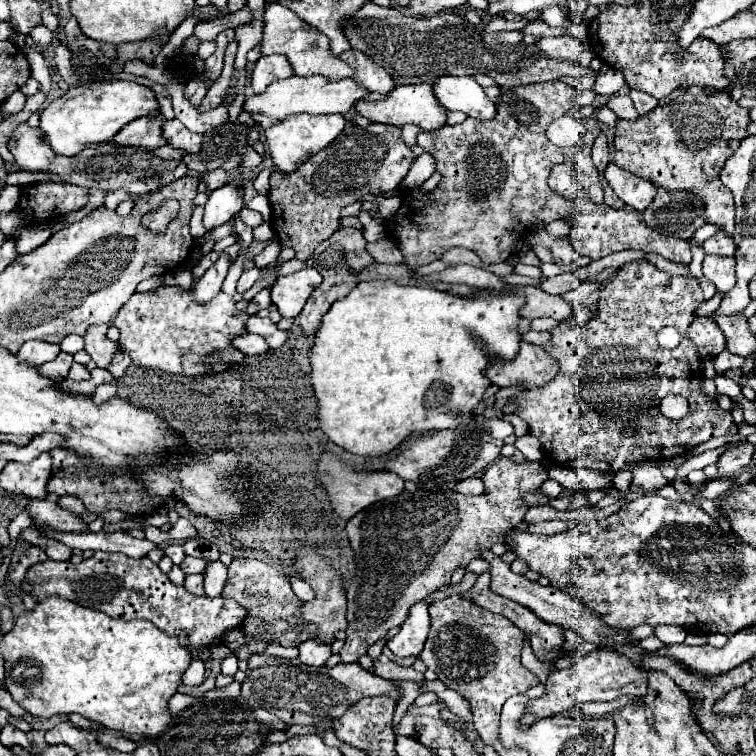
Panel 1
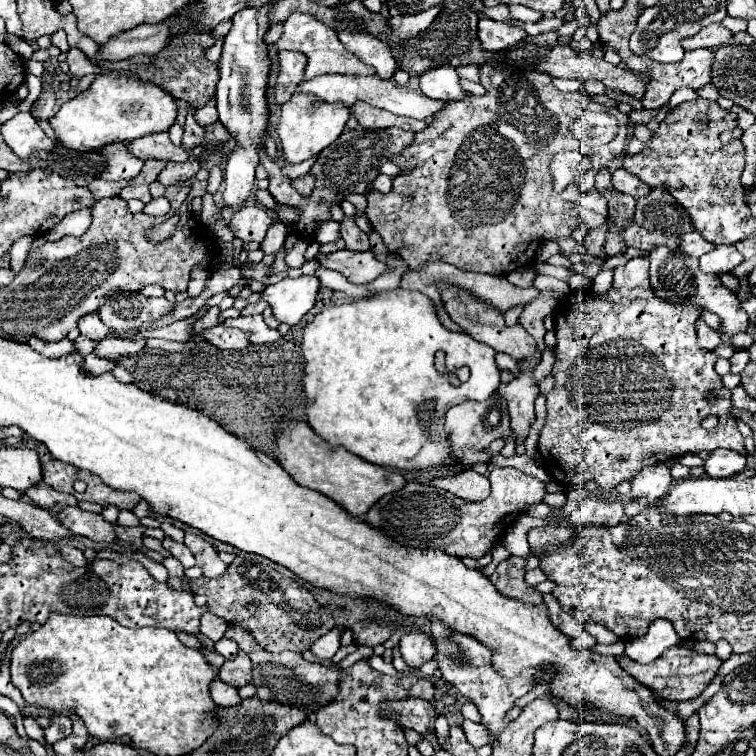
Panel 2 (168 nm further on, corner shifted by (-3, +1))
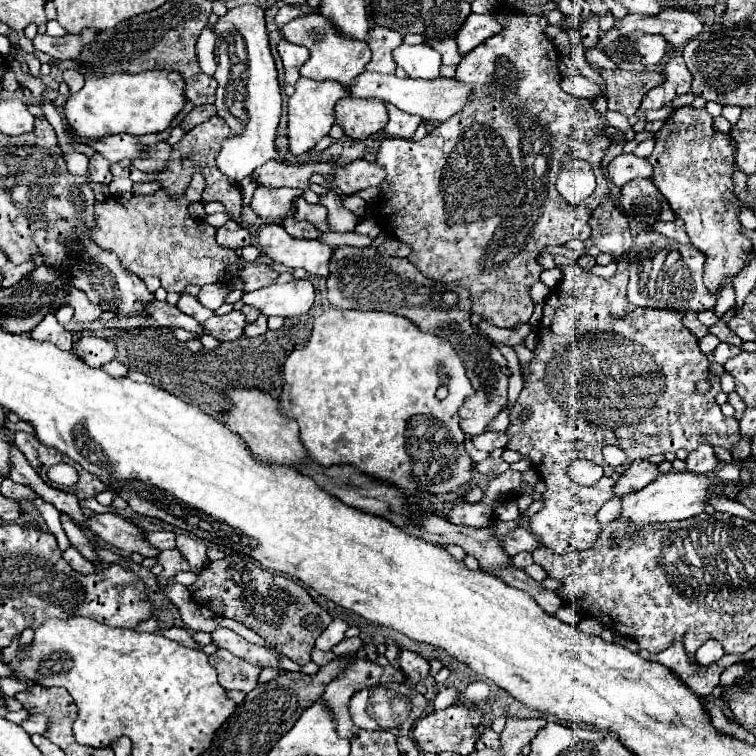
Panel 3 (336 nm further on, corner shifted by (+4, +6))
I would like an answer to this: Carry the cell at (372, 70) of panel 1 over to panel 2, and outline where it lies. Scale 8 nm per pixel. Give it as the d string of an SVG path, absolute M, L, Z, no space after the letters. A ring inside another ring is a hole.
M340 31L338 37L348 51L352 51L366 65L374 67L380 79L390 79L394 75L396 61L388 45L384 45L380 39L374 39L372 35L366 33L348 33L348 31Z

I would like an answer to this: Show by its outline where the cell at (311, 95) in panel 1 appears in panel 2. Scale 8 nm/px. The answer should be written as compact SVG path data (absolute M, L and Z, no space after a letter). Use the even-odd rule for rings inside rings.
M320 75L320 77L314 77L310 81L298 83L294 93L310 93L310 95L314 95L314 97L326 101L326 103L342 103L346 107L352 107L356 101L366 101L372 107L380 107L380 109L386 109L394 115L412 117L412 119L426 119L426 117L430 117L430 115L434 115L436 111L442 109L440 101L428 99L426 95L416 93L416 91L408 91L406 87L396 87L392 79L384 81L378 75L366 75L366 77L362 77L362 75L356 75L356 77L350 77L350 75Z

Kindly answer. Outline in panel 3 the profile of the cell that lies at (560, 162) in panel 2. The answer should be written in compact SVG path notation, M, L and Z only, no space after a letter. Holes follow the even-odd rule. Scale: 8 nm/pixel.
M571 160L563 164L563 172L559 174L559 182L557 182L557 190L572 206L579 206L590 197L596 188L595 175L591 166L587 166L587 162L583 160Z

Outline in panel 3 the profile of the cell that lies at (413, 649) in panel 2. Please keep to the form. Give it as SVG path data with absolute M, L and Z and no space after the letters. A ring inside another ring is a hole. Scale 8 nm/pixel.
M409 650L401 652L401 656L399 656L399 668L403 670L405 680L411 686L415 686L419 682L425 682L427 676L429 676L429 662L425 658L421 658L419 654L409 652Z

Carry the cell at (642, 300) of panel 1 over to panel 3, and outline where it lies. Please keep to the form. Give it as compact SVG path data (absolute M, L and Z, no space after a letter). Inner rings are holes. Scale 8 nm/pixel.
M625 258L617 262L617 272L611 278L593 276L579 264L571 264L561 270L561 282L545 300L543 318L537 326L537 348L533 350L533 360L525 374L525 386L519 394L519 400L511 406L511 416L519 416L521 410L531 410L531 416L525 422L511 422L507 428L507 448L529 460L547 486L543 492L543 508L531 516L529 530L539 536L543 546L557 554L567 554L593 546L601 528L597 520L595 528L585 526L591 526L587 522L591 522L595 512L599 512L599 508L609 498L613 498L615 482L610 477L611 468L605 464L601 454L605 446L613 444L625 450L631 462L651 454L677 452L681 448L691 452L701 444L723 446L731 450L733 442L737 440L739 422L735 418L723 416L721 408L715 404L715 396L721 390L719 376L709 372L709 360L701 352L699 340L683 326L683 312L637 308L627 302L629 270ZM699 380L711 382L711 390L707 394L697 392L695 384ZM579 458L605 466L605 475L599 484L581 486L571 480L569 464Z

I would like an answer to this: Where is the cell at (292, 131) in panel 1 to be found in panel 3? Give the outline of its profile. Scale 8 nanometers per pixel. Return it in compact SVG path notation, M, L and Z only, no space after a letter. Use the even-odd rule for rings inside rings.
M299 78L295 84L295 94L289 98L289 150L299 156L309 152L323 136L329 134L335 122L337 100L349 96L347 86L335 80L307 80Z

